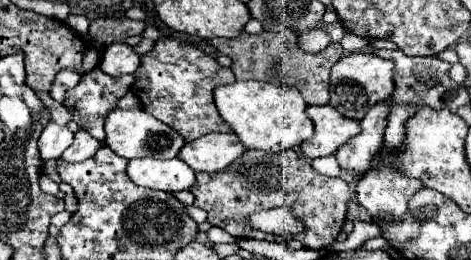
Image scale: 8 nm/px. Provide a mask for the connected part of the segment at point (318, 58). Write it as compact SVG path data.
M282 29L280 33L262 31L258 35L242 33L234 39L212 39L210 41L222 55L228 55L232 63L232 71L236 79L258 79L274 85L296 87L308 105L326 105L328 95L328 75L332 65L342 57L340 43L330 43L320 53L306 53L298 47L298 35L290 29Z

